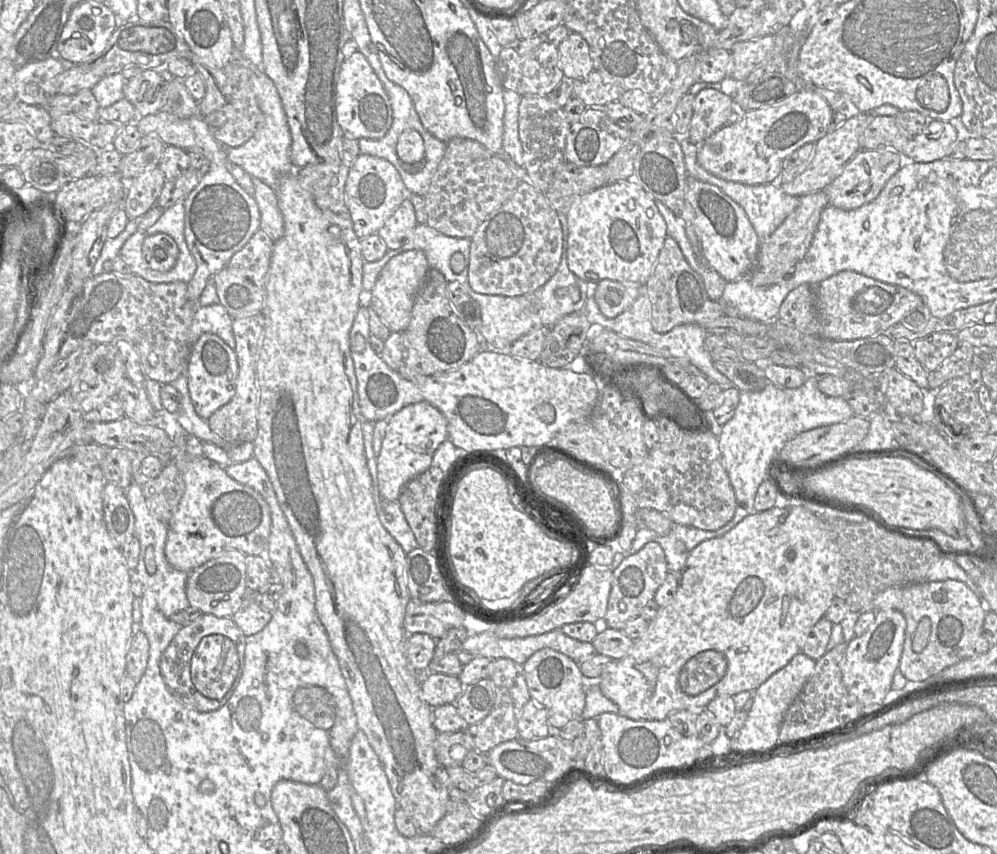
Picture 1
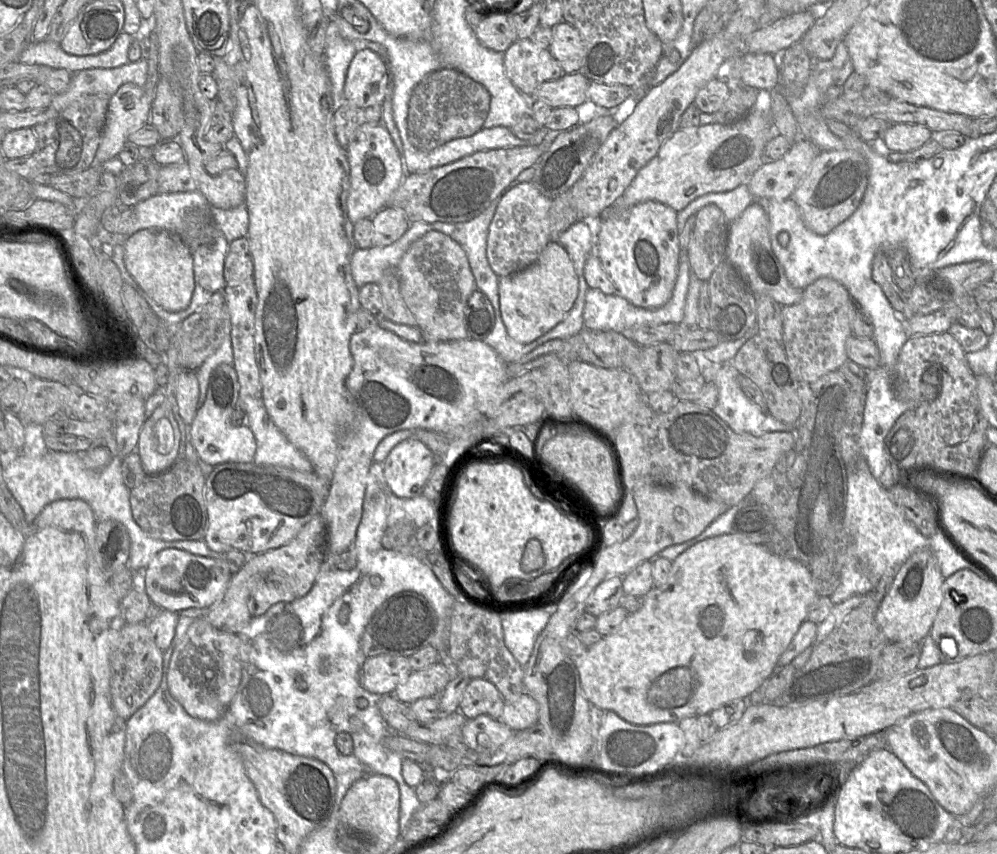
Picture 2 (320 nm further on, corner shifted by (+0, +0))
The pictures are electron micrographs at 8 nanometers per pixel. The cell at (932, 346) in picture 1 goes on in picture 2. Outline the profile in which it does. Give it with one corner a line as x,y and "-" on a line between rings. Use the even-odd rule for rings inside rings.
949,332
909,337
892,370
891,390
898,401
929,403
932,415
936,420
938,435
946,445
955,446
961,443
973,431
974,418
979,411
976,376
969,367
966,353

